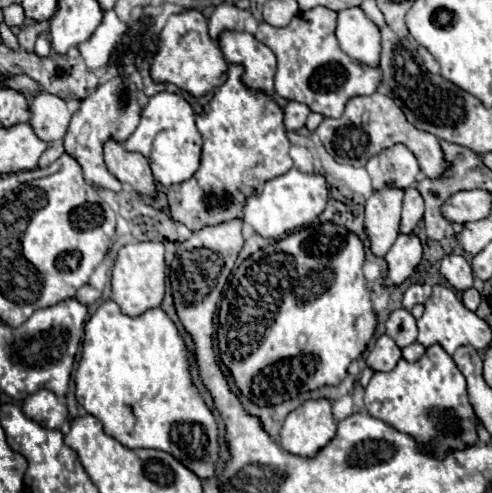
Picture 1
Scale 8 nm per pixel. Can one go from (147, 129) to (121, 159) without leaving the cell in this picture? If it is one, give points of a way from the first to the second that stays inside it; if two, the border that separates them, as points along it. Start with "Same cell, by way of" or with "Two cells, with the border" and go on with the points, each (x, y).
Two cells, with the border (123, 145), (128, 152), (139, 152), (145, 159), (148, 159), (155, 181), (159, 187)

